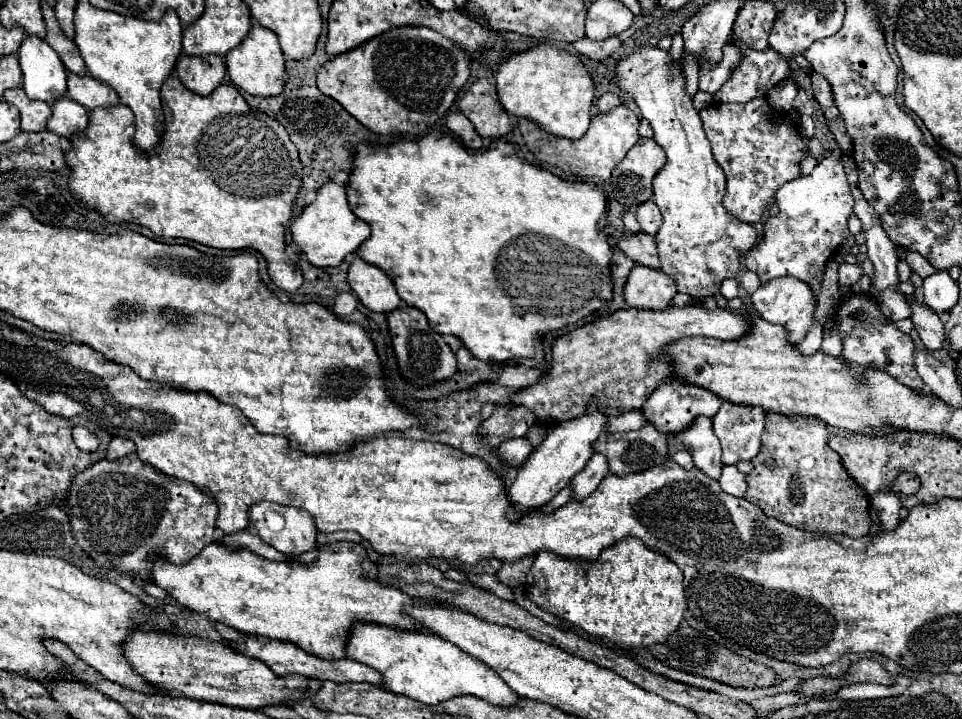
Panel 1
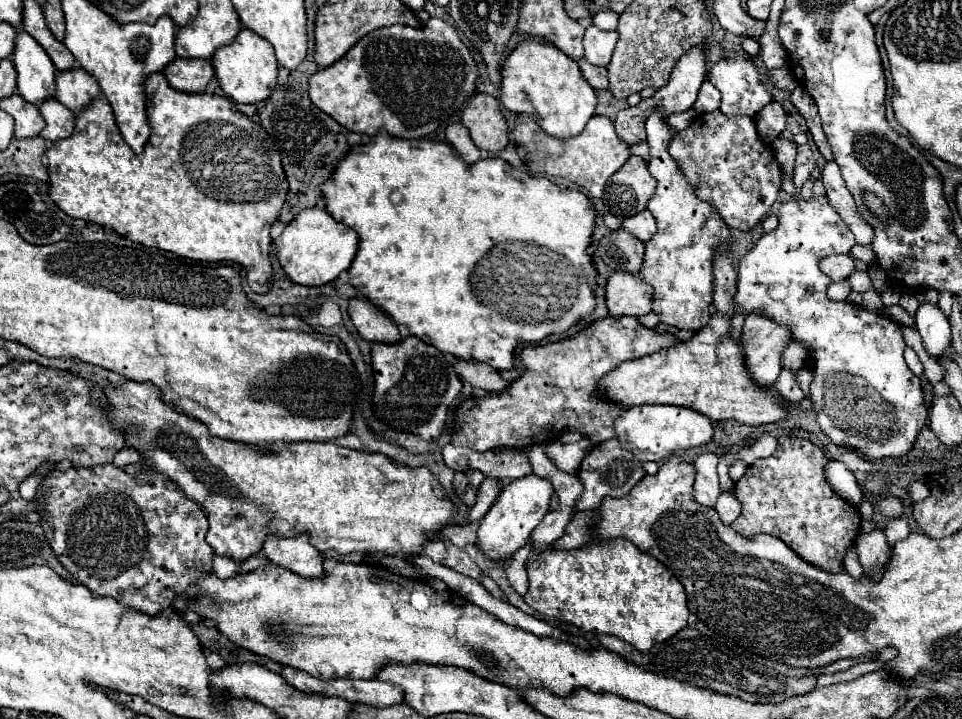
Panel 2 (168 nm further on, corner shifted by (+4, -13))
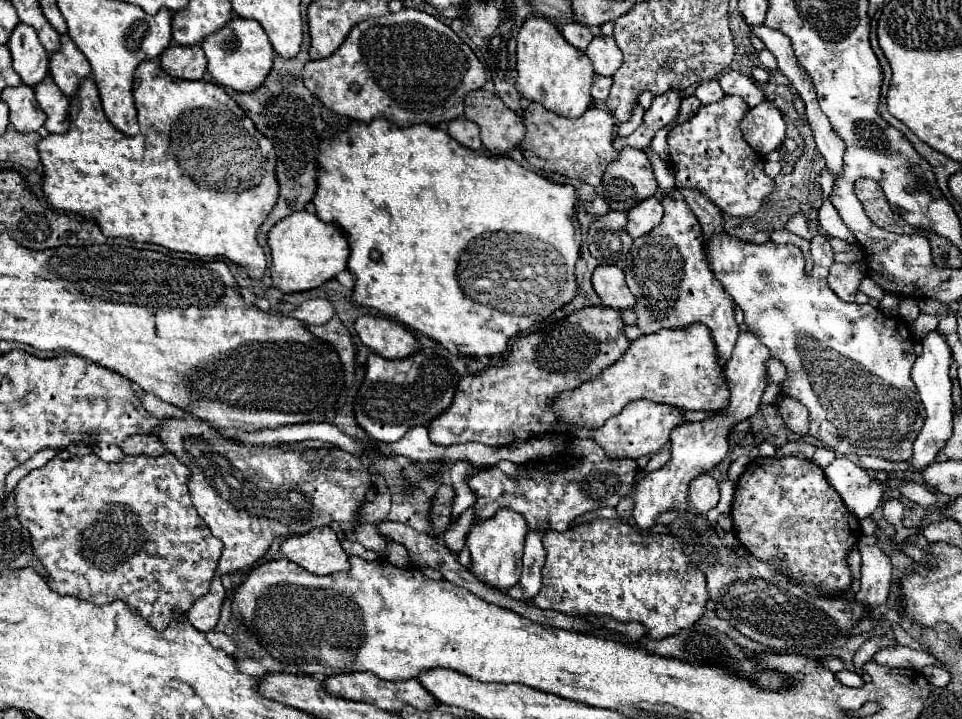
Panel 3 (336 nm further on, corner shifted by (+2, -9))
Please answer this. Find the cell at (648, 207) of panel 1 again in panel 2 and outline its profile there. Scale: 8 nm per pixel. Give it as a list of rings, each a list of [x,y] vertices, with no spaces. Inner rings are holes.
[[[644,209],[644,211],[640,211],[640,213],[632,215],[632,217],[626,217],[622,221],[622,227],[626,231],[630,231],[632,235],[636,235],[638,239],[648,241],[656,233],[656,219],[648,209]]]

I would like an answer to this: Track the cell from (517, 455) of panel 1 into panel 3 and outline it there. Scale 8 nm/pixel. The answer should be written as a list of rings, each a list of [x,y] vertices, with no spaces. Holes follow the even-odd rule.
[[[474,507],[466,509],[456,521],[452,521],[446,527],[446,531],[442,533],[442,539],[444,539],[444,543],[448,545],[448,549],[452,553],[460,553],[462,551],[462,547],[466,543],[466,533],[472,527],[472,523],[474,523]]]

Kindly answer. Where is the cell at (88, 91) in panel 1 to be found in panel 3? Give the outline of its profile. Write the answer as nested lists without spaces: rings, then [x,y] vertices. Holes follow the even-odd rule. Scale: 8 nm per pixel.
[[[62,37],[62,47],[58,53],[50,55],[50,75],[54,79],[54,83],[60,87],[60,91],[68,97],[74,97],[80,81],[90,77],[92,67],[88,63],[88,59],[78,51],[78,47],[74,47],[74,43],[70,43],[70,37]]]

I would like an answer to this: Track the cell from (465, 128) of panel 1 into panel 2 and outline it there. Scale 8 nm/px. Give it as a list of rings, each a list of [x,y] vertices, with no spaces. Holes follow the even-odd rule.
[[[452,123],[446,127],[448,143],[460,153],[466,163],[476,163],[480,159],[480,149],[474,145],[470,131],[462,123]]]

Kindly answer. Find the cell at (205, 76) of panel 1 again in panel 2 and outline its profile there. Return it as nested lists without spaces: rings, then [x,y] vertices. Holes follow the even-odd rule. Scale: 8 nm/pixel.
[[[176,57],[172,63],[168,63],[164,67],[164,75],[166,75],[168,83],[178,91],[200,93],[206,89],[206,85],[214,77],[214,69],[208,59]]]

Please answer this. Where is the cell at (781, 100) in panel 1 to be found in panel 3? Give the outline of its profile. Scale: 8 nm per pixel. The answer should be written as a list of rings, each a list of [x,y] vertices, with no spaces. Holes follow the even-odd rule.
[[[764,101],[746,113],[742,119],[742,133],[754,151],[768,155],[784,143],[786,123],[776,105],[772,101]]]

